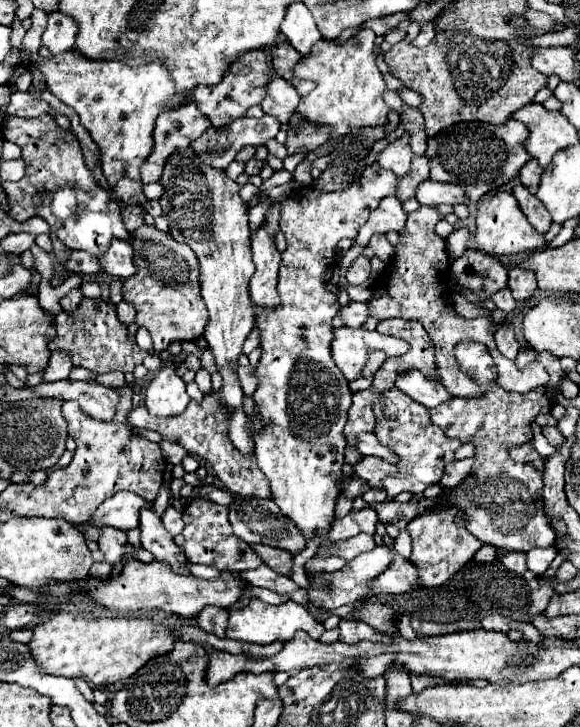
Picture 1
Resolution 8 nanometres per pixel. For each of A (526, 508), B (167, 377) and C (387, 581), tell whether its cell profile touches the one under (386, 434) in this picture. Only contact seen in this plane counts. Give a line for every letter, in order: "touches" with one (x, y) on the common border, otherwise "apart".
A: touches (442, 429)
B: apart
C: apart

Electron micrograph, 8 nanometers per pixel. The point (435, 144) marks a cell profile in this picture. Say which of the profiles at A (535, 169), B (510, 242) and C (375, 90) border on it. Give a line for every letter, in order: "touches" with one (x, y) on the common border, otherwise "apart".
A: touches (522, 166)
B: touches (491, 192)
C: apart

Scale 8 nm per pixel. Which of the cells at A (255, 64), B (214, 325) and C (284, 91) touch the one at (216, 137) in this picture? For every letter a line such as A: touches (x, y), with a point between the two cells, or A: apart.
A: touches (229, 122)
B: touches (203, 162)
C: touches (274, 116)

